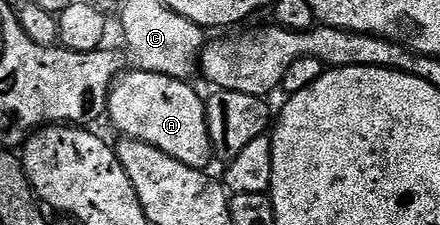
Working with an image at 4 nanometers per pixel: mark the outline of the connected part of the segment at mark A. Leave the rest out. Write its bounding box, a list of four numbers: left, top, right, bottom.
[106,70,213,170]

